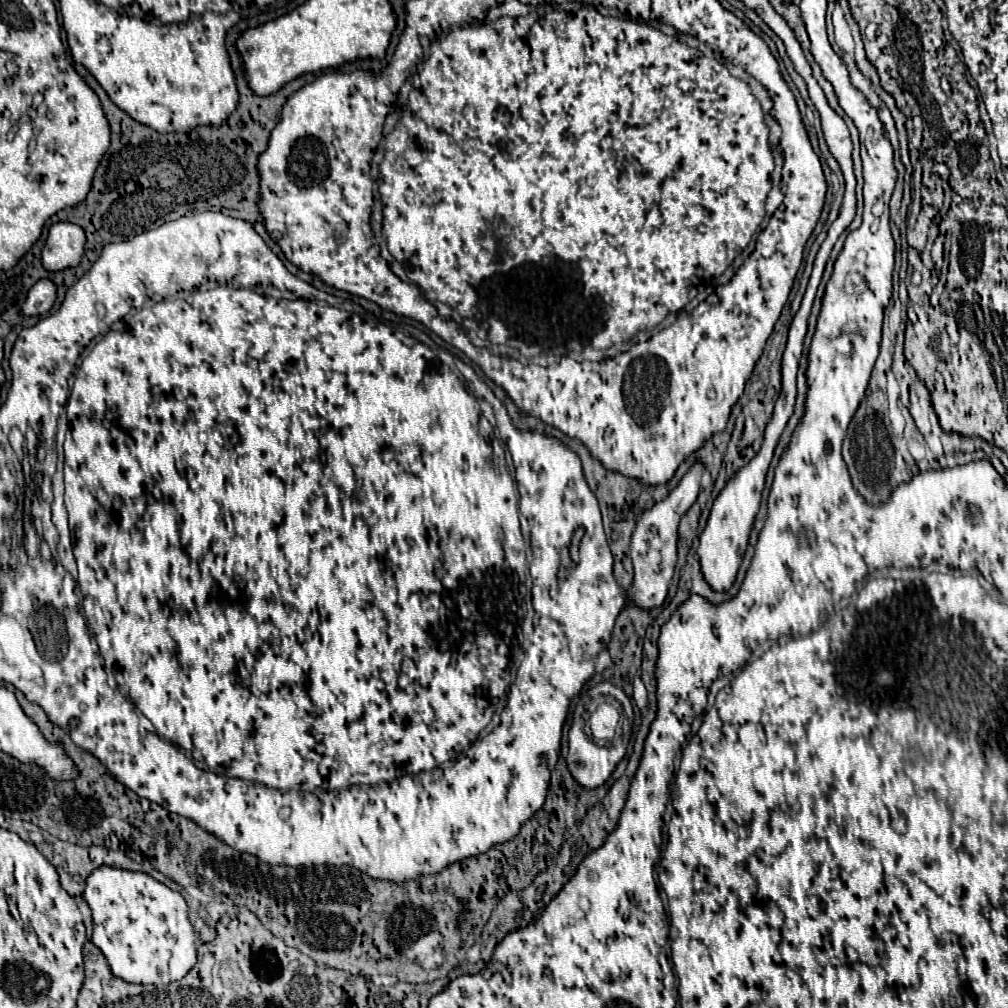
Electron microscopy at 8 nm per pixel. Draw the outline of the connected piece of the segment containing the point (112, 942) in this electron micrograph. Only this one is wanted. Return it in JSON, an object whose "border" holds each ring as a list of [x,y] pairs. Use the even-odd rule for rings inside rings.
{"border":[[[108,866],[96,868],[86,880],[84,900],[94,916],[94,944],[102,950],[118,978],[136,984],[168,984],[182,980],[196,964],[196,934],[188,920],[188,906],[178,892],[172,892],[152,876]]]}

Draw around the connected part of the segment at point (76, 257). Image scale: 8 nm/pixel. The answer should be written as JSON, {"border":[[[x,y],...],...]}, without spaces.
{"border":[[[56,222],[48,230],[48,240],[42,248],[42,266],[46,272],[62,272],[76,268],[84,254],[84,230],[70,222]]]}

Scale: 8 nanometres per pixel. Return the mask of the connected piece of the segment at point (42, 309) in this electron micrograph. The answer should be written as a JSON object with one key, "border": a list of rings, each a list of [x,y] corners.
{"border":[[[40,280],[36,282],[28,296],[26,296],[26,302],[20,310],[22,316],[42,316],[42,314],[48,314],[52,304],[56,300],[56,286],[48,280]]]}

